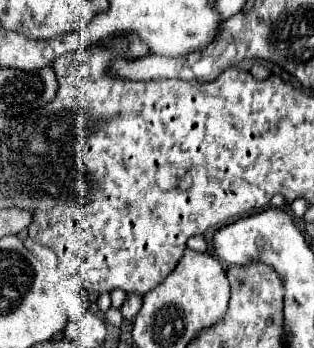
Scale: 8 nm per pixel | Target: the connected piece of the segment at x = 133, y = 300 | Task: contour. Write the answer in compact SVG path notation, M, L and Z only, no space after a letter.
M130 293L130 295L126 297L124 305L122 305L122 315L124 315L124 319L126 319L126 321L134 319L136 313L138 313L138 309L140 309L140 305L142 305L142 297L138 297L136 293Z

